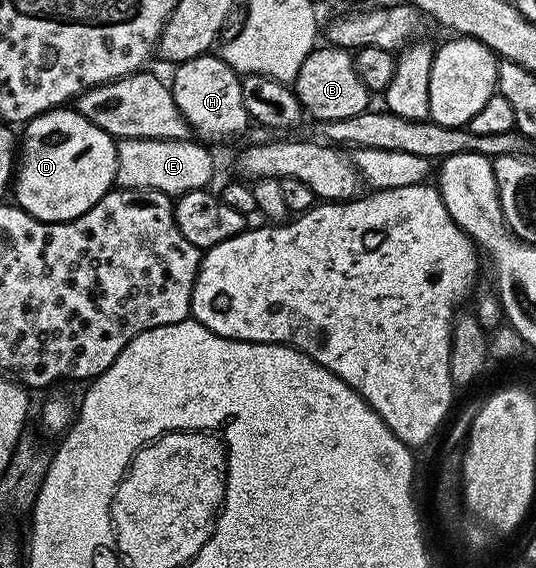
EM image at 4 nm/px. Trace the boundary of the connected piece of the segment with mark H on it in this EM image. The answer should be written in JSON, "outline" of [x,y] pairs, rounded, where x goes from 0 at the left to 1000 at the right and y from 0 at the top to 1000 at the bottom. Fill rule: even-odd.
{"outline":[[[379,95],[356,106],[343,106],[323,121],[321,160],[326,183],[354,220],[364,241],[384,250],[429,246],[435,239],[448,238],[451,231],[457,234],[468,210],[463,194],[455,194],[446,129],[438,127],[412,97],[392,97]]]}

